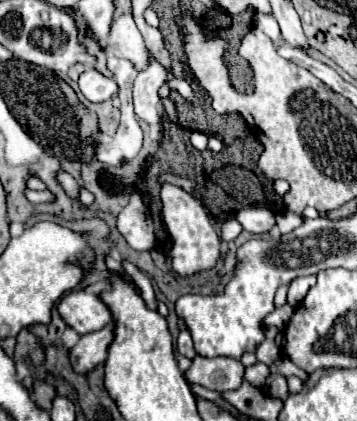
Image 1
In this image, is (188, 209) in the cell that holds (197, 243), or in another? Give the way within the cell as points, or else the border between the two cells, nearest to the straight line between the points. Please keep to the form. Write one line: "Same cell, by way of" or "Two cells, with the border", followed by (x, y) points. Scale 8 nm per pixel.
Same cell, by way of (192, 226)

